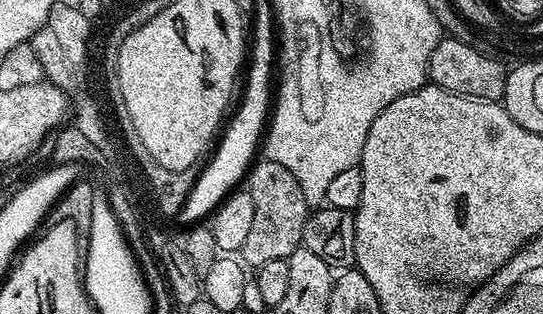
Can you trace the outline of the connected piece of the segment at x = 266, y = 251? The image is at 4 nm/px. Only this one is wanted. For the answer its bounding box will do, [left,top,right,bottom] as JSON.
[240,160,311,268]

